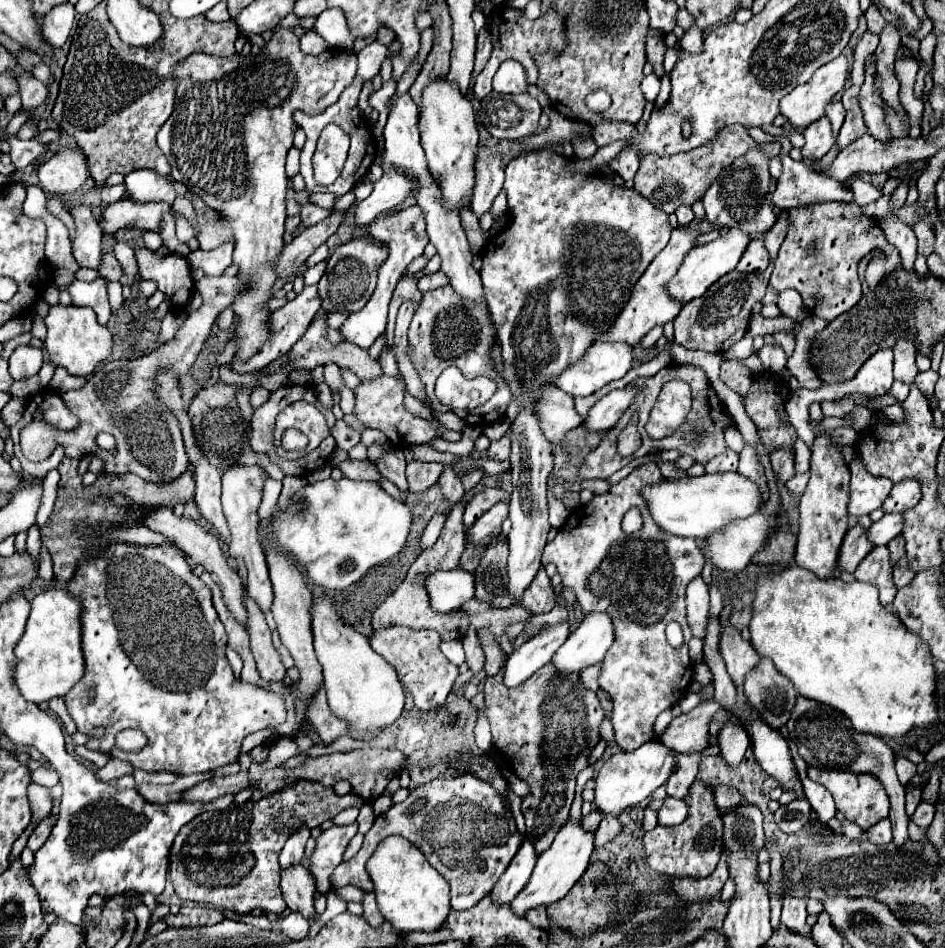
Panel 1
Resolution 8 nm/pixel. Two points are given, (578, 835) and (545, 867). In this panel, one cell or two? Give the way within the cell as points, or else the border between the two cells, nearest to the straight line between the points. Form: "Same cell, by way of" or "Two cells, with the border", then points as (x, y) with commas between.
Same cell, by way of (551, 858)

